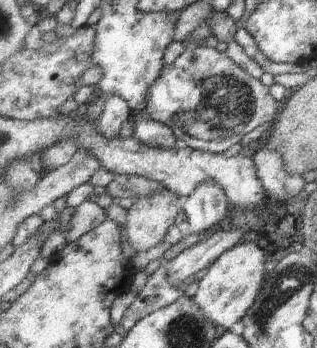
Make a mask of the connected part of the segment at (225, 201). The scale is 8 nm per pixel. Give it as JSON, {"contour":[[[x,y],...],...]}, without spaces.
{"contour":[[[214,181],[203,182],[198,190],[186,197],[182,210],[192,234],[200,234],[218,226],[228,214],[229,198],[226,191]]]}

